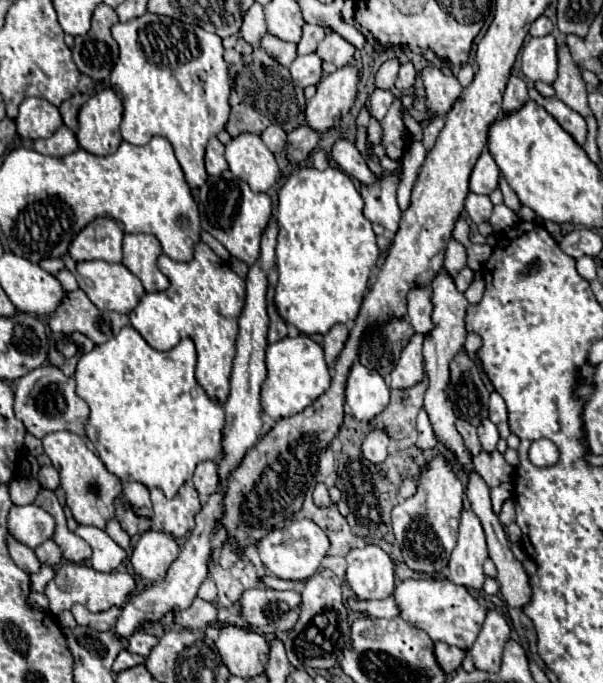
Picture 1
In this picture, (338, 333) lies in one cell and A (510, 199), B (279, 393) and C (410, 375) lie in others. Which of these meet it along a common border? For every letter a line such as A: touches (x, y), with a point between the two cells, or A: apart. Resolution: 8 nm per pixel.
A: apart
B: touches (324, 356)
C: apart

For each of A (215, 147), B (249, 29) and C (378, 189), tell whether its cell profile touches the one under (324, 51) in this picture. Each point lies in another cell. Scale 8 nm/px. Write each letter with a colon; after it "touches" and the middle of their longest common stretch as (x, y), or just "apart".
A: apart
B: apart
C: apart

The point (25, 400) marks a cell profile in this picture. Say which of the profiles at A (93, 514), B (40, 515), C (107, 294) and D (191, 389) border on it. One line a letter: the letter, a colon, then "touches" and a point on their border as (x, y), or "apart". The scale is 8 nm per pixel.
A: touches (64, 430)
B: apart
C: apart
D: touches (85, 403)

